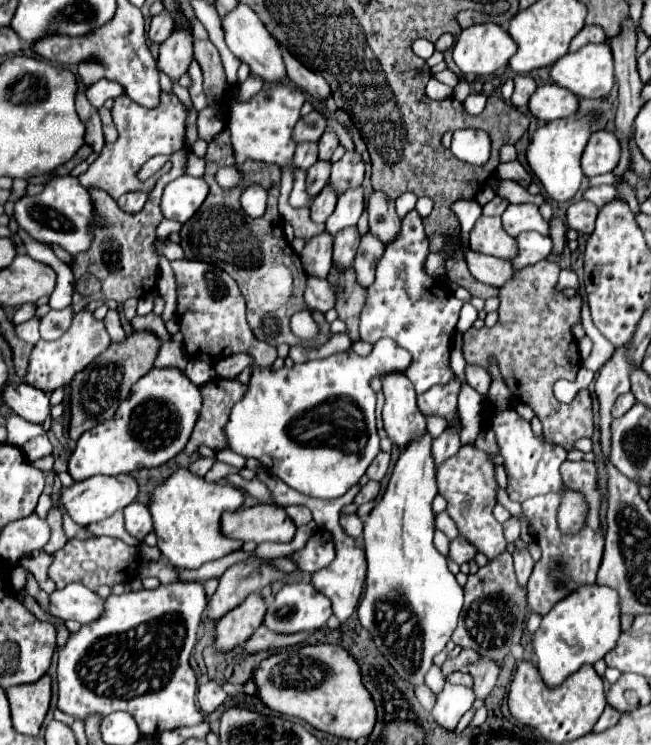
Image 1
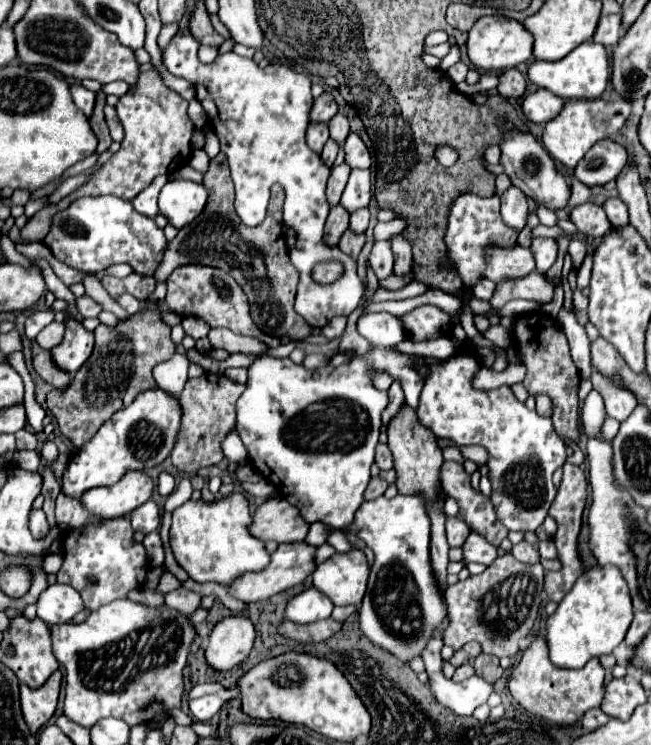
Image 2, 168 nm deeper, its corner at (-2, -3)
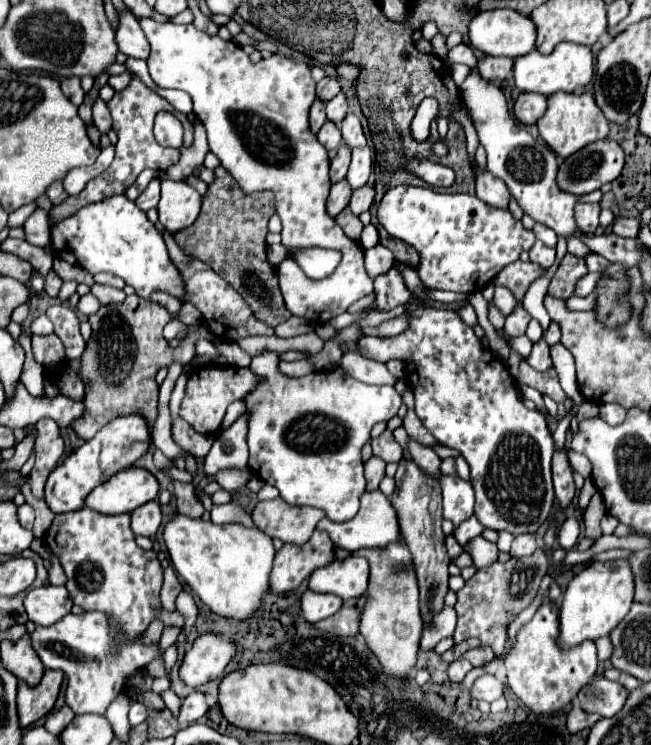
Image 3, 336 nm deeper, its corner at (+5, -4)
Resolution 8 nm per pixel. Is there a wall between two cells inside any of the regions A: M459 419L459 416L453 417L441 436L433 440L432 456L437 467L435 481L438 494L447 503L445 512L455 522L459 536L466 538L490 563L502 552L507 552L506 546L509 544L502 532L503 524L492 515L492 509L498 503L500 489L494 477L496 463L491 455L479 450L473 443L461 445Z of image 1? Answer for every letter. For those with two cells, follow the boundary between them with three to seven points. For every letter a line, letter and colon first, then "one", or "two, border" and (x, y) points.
A: two, border (460, 444), (453, 455), (447, 457), (437, 467)

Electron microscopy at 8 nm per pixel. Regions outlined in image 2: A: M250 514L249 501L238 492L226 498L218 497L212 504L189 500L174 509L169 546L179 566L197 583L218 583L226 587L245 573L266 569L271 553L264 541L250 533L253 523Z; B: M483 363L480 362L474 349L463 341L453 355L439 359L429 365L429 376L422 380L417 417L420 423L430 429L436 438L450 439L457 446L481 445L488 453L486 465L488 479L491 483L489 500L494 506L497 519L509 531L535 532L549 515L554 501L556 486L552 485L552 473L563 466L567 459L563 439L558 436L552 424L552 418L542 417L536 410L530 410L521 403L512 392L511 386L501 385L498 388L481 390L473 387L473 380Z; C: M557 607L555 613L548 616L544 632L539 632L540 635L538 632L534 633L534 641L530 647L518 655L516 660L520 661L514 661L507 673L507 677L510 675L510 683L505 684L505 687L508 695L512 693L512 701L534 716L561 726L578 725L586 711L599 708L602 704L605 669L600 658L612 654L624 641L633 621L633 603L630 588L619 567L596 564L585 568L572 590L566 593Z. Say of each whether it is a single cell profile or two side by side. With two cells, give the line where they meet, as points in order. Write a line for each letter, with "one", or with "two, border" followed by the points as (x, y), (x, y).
A: one
B: one
C: two, border (543, 632), (548, 659), (553, 664), (580, 668), (592, 656), (599, 658)

